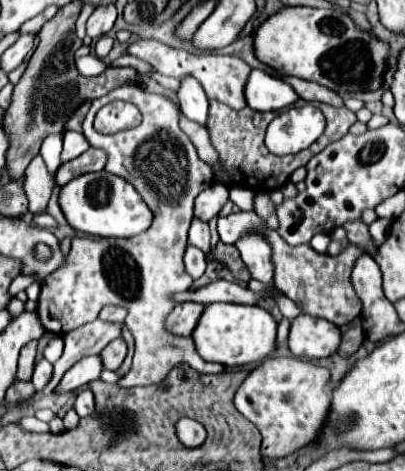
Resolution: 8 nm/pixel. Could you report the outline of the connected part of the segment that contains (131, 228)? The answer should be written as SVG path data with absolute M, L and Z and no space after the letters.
M105 170L83 174L67 182L59 192L59 206L71 228L91 236L129 238L147 230L153 222L153 214L137 194L137 190L123 178Z

